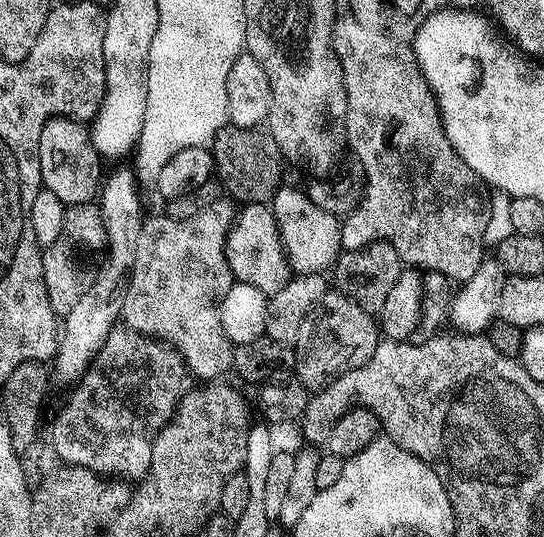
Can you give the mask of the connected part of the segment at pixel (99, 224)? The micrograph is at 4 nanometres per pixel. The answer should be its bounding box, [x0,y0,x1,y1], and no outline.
[42,202,106,316]

